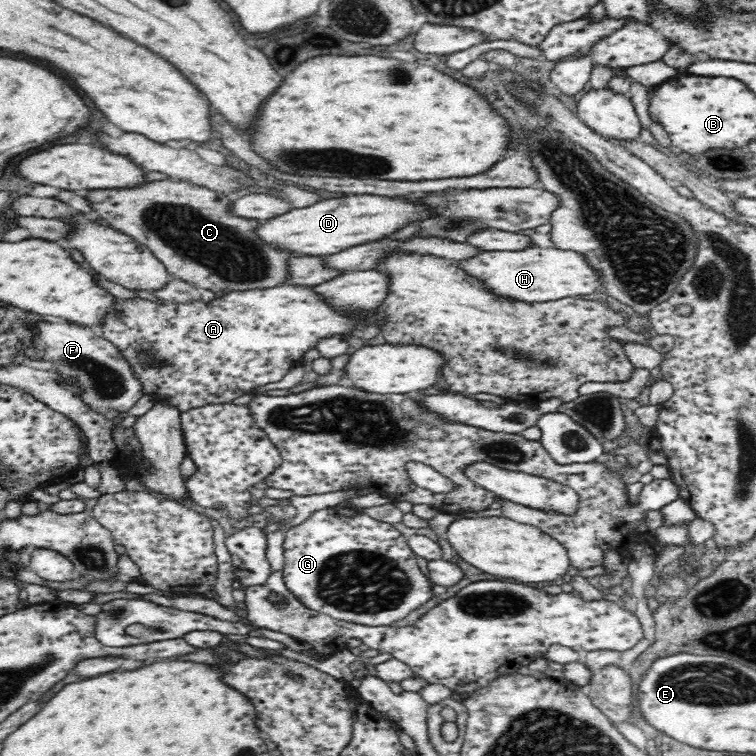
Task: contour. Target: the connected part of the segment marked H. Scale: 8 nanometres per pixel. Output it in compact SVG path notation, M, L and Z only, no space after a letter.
M530 246L519 251L482 250L476 256L456 260L456 264L466 275L484 283L496 297L520 303L545 303L576 294L590 295L600 288L598 273L594 273L595 270L586 263L584 255L556 247Z

